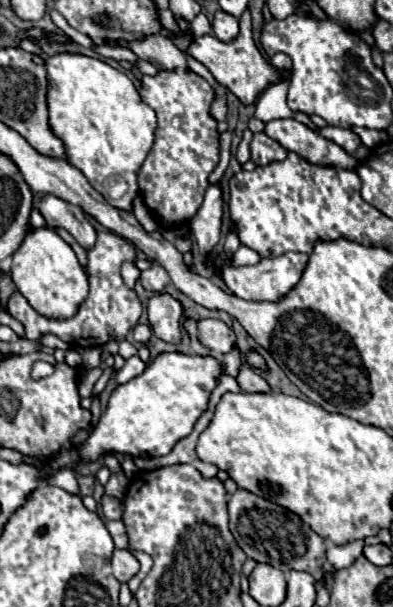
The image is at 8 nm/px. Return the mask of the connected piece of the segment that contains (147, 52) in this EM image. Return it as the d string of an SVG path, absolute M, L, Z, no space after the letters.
M147 36L145 40L135 42L115 42L119 46L131 48L139 60L151 62L159 70L171 70L171 72L189 72L185 54L165 36Z

